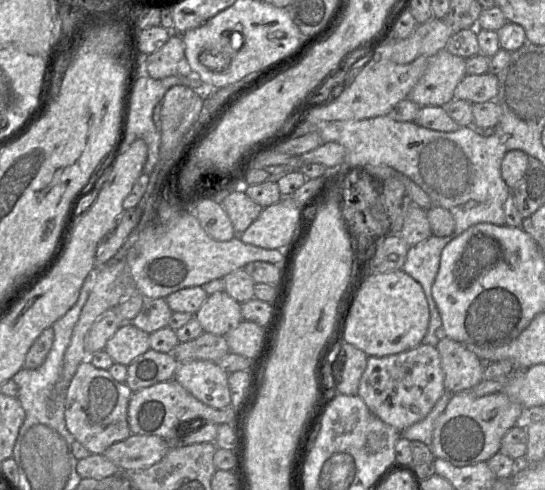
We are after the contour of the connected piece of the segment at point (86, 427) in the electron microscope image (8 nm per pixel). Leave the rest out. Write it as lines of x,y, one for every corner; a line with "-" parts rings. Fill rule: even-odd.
87,358
78,366
68,388
65,405
67,429
91,454
103,454
108,447
132,434
128,423
132,393
126,383
118,382
108,370
95,367

